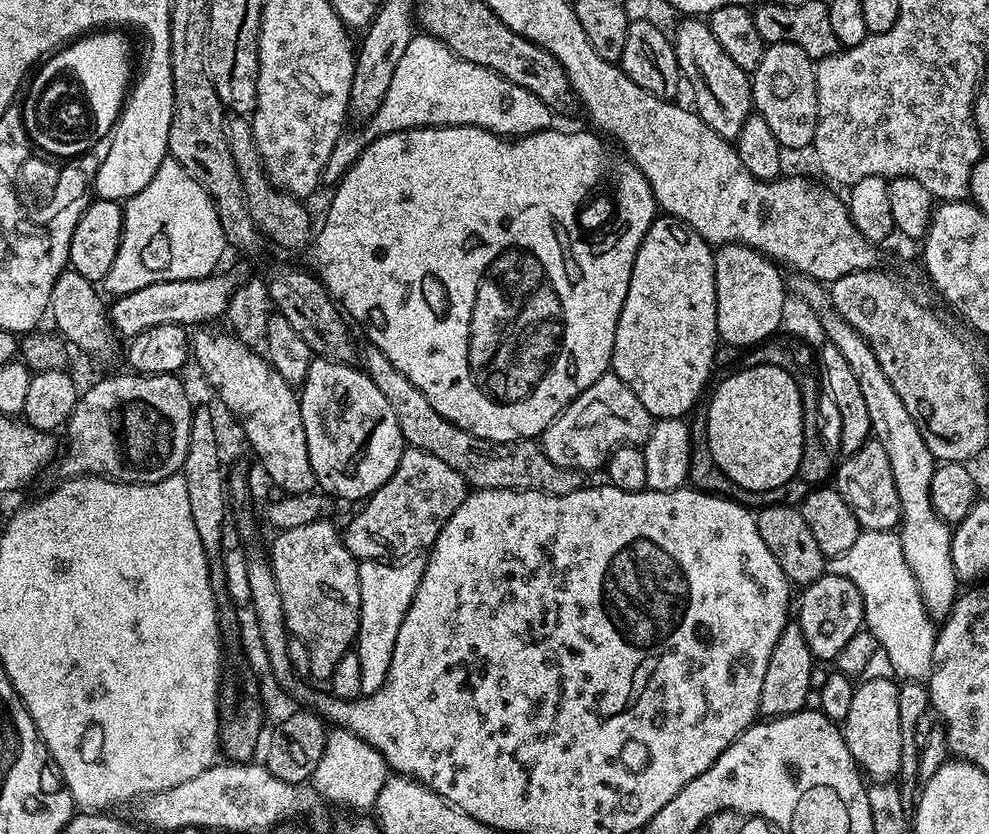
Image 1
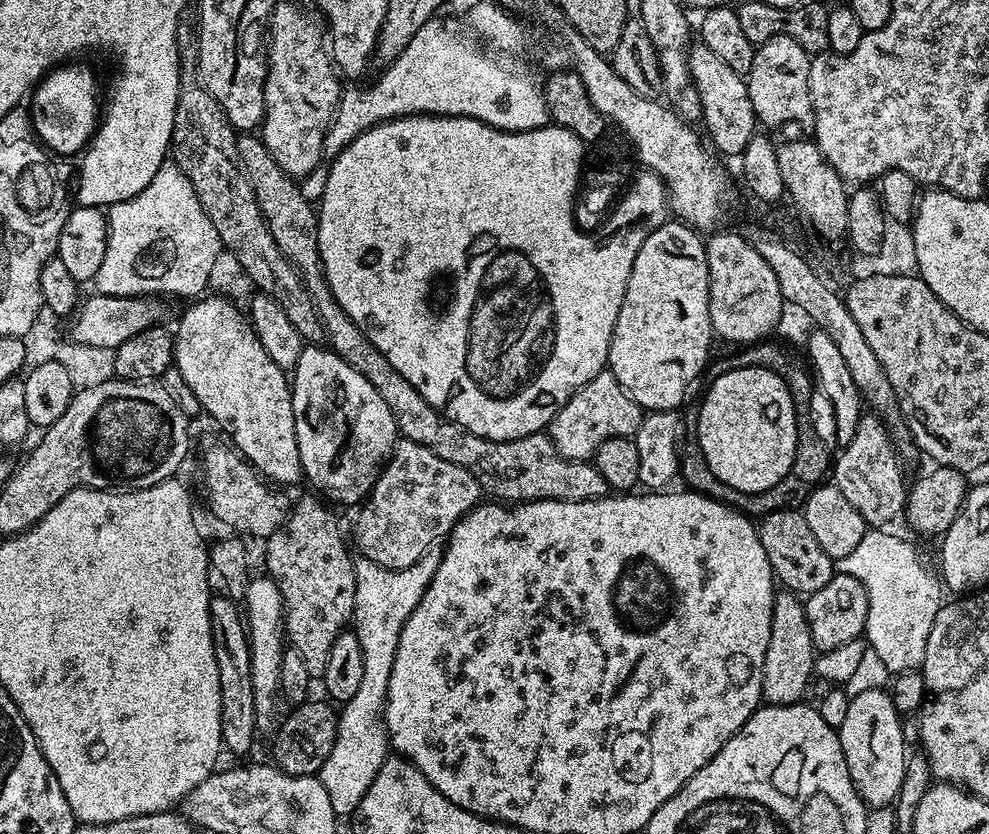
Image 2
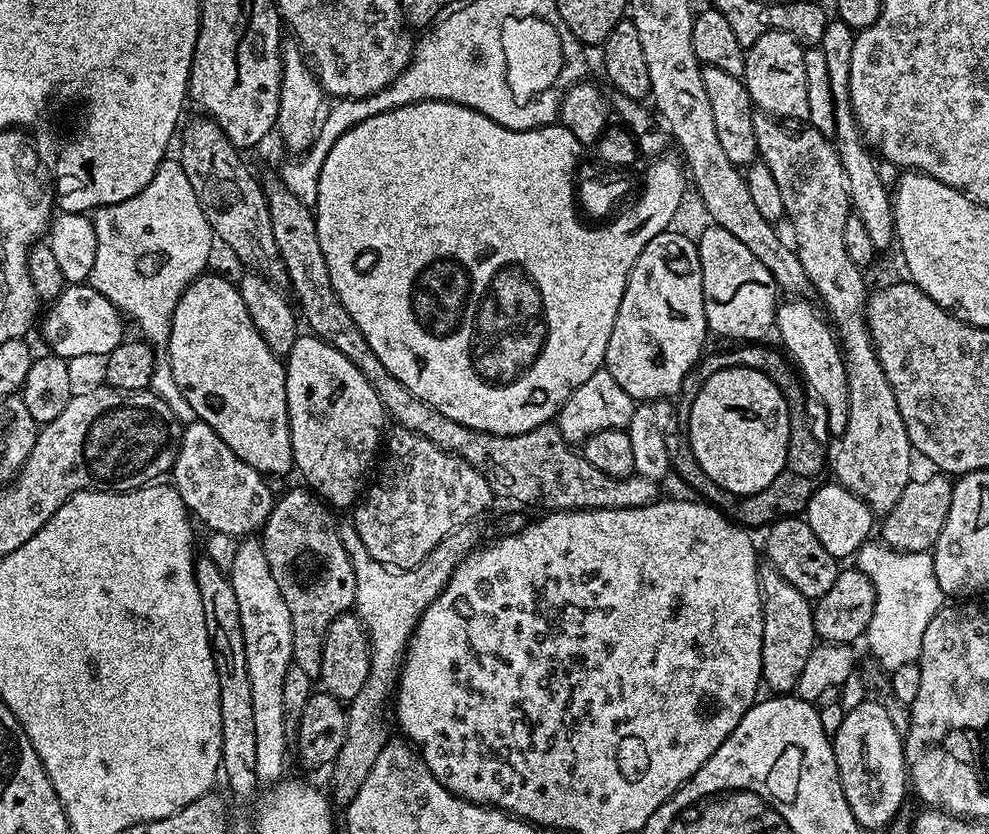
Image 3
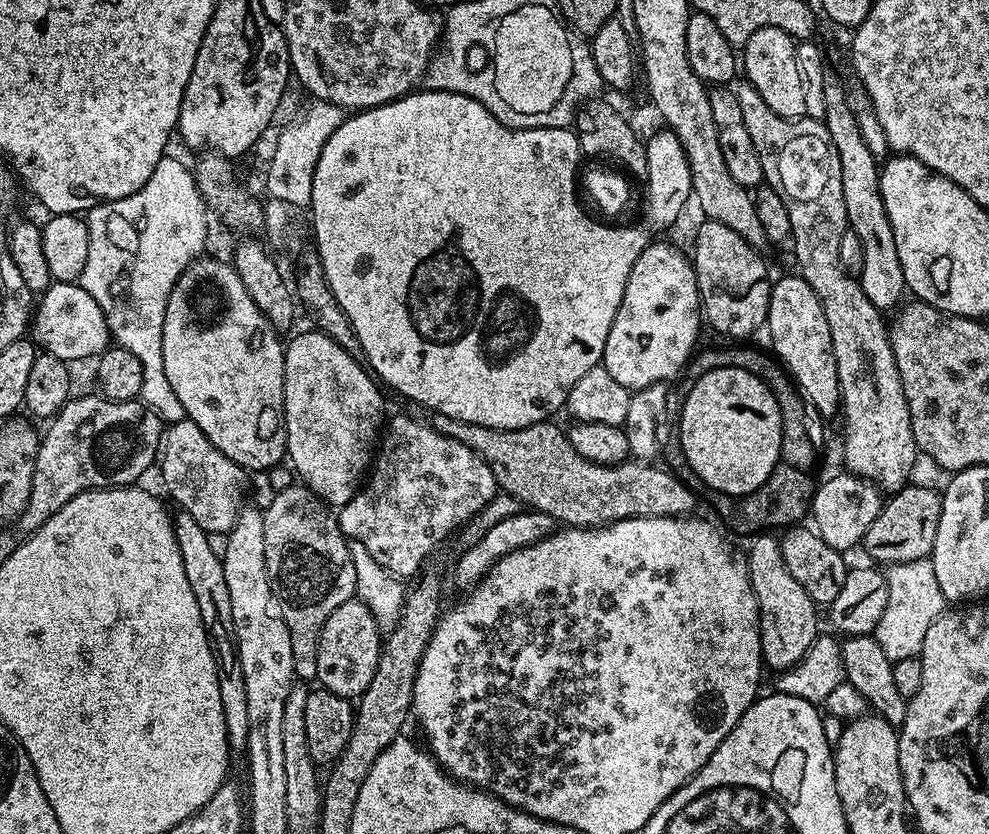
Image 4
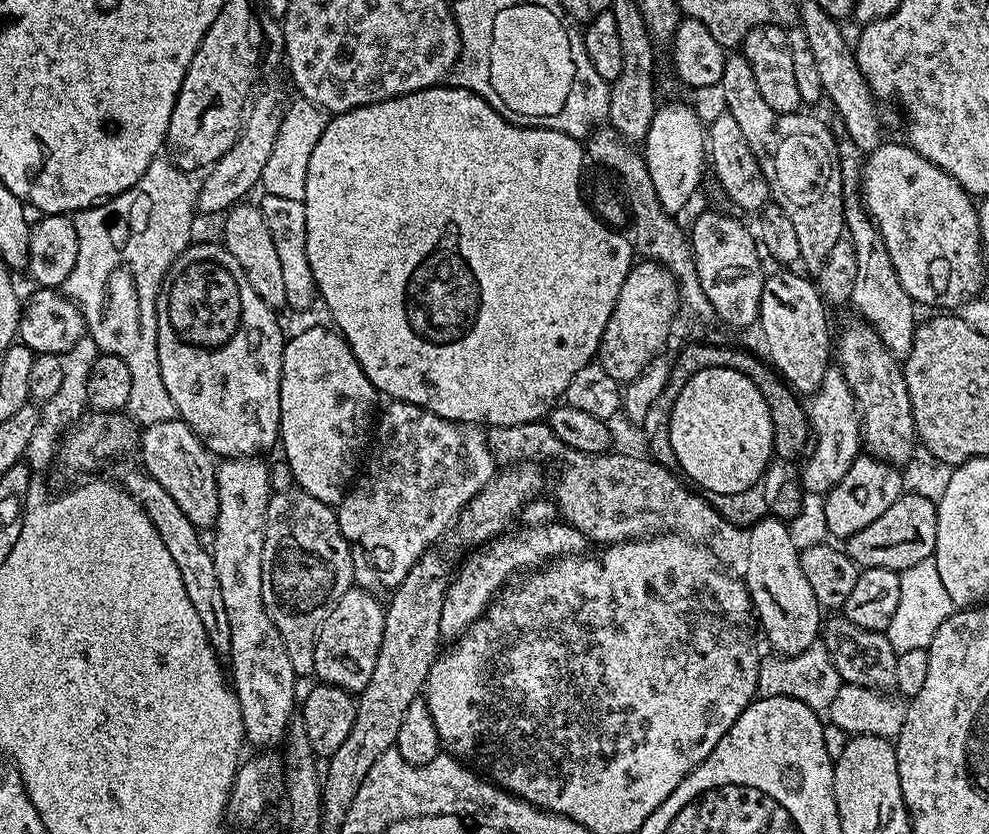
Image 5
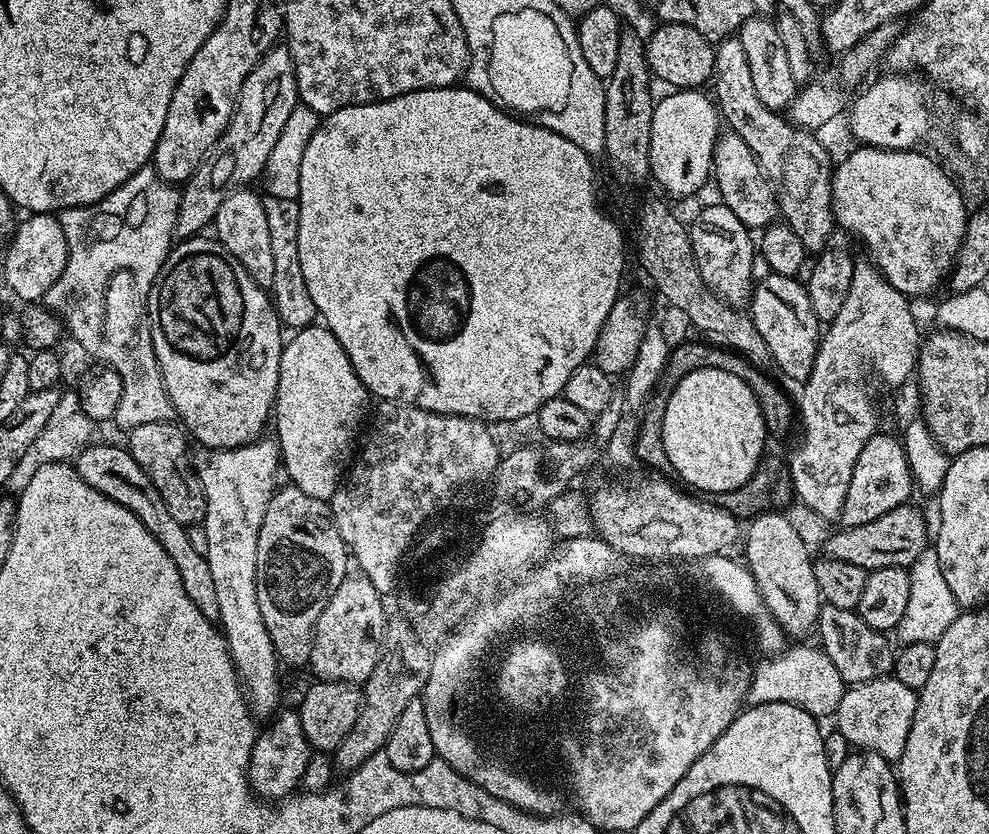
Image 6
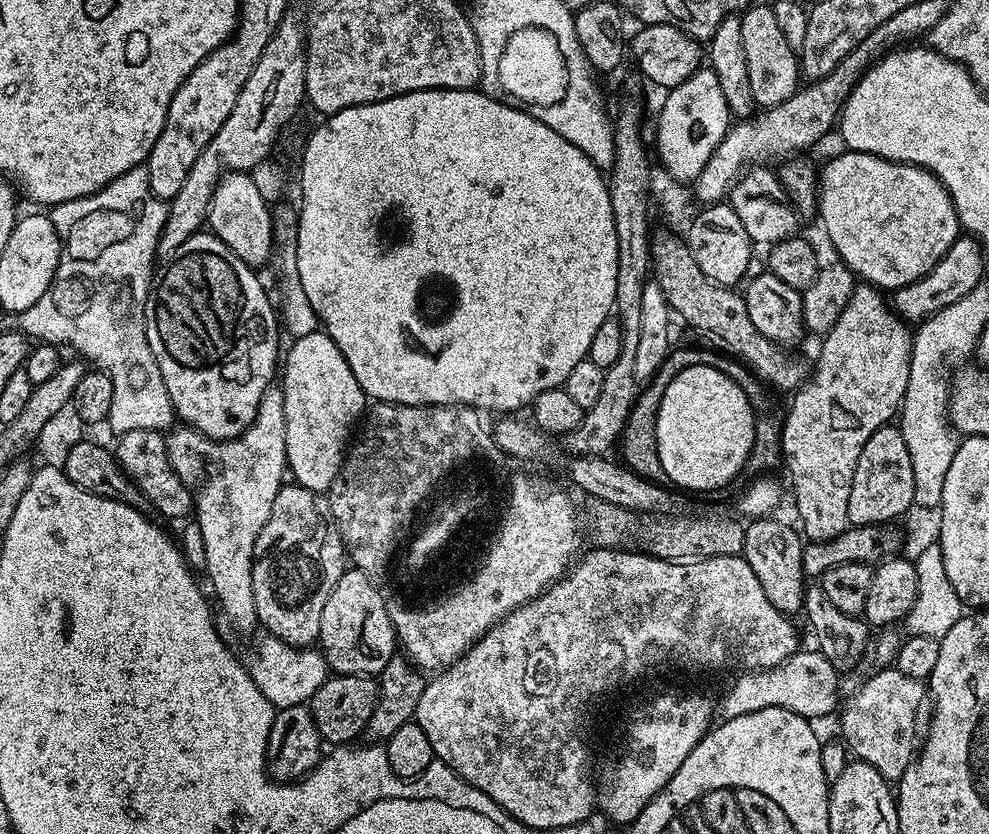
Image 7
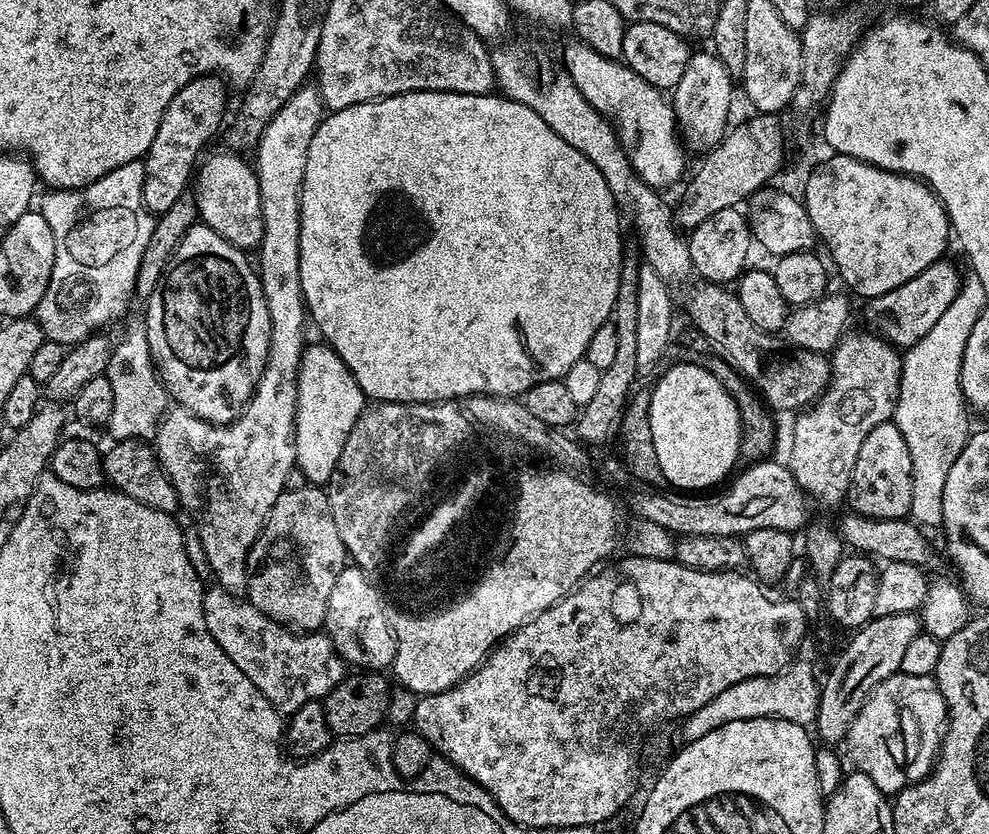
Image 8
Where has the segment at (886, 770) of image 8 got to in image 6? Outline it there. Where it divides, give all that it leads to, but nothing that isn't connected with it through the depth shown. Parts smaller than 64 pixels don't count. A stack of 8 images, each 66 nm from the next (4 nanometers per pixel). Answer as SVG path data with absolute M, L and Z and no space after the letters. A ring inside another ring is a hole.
M891 674L878 677L877 680L862 681L845 687L842 702L838 702L838 710L834 714L835 731L840 732L842 738L846 738L846 742L853 749L873 752L886 758L889 762L899 761L902 750L906 750L906 738L910 734L910 726L914 722L917 695L917 689L902 686L902 682L898 682Z

